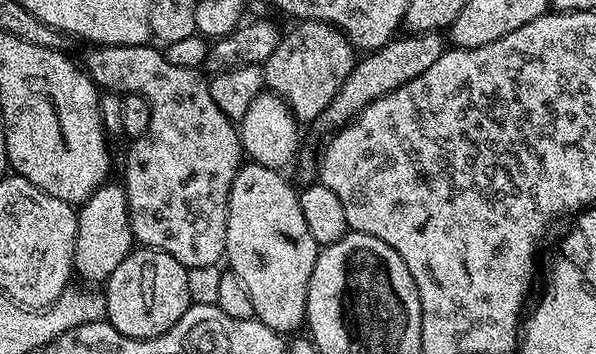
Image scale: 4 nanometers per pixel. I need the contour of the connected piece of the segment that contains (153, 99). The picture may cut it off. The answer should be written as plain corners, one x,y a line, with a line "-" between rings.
151,43
146,44
106,44
103,46
89,47
89,52
82,59
83,67
86,69
88,77
93,80
97,89
109,92
119,92
130,96
145,96
148,105
152,108
152,121
142,138
144,148
136,152
136,176
123,177
122,183
124,191
128,193
128,224
132,228
132,239
137,245
146,248
156,248
160,252
170,254
185,268
197,268
198,266
210,266
220,264
225,259
226,253
226,226
228,225
228,203
230,202
230,190
234,186
234,178
238,170
245,163
246,155
240,142
240,134
237,125
227,116
214,102
214,94
210,94
208,85
209,77
203,76
205,73
198,68
187,68
186,66
173,66
163,51
158,47
152,48

